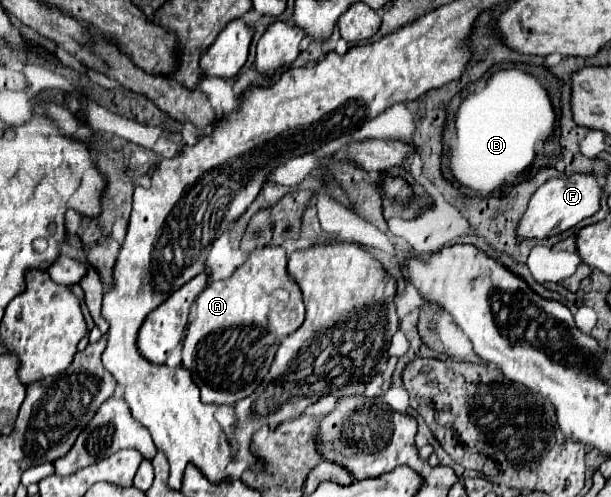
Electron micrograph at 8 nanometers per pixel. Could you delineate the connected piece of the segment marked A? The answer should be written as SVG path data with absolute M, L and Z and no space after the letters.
M264 246L254 250L230 278L208 284L196 296L196 318L186 326L182 364L198 384L202 402L232 406L250 396L268 374L282 338L302 325L305 306L286 272L286 262L282 246Z

